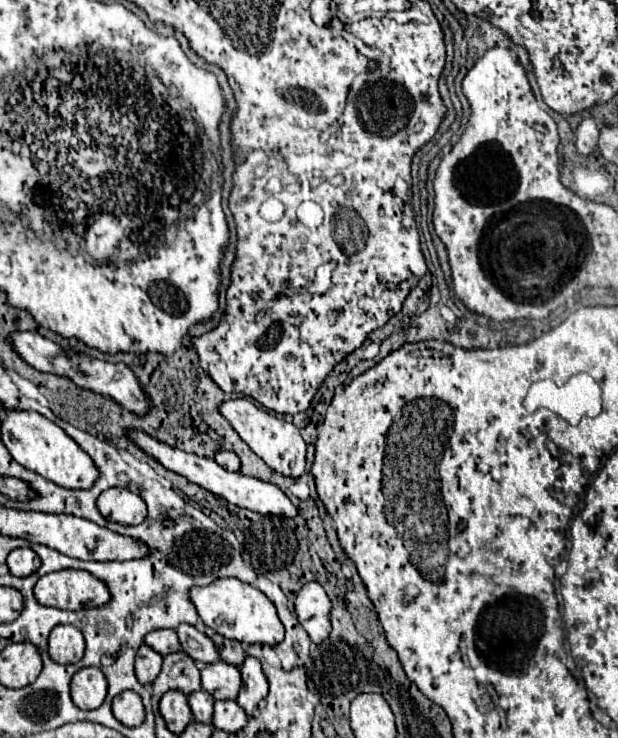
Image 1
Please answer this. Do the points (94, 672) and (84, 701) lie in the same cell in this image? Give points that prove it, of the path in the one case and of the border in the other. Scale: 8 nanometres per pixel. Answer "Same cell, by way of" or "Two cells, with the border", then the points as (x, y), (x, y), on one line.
Same cell, by way of (99, 695)

